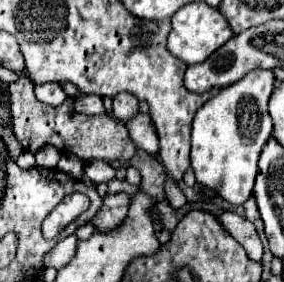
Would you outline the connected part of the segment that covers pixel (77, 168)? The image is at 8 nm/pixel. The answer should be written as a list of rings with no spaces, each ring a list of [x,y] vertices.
[[[62,156],[58,162],[58,170],[70,174],[72,178],[80,178],[80,174],[84,172],[84,162],[76,156]]]

